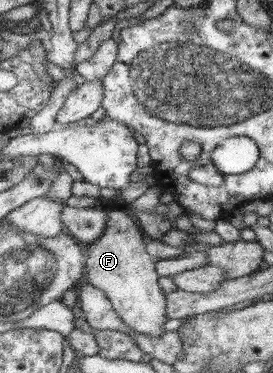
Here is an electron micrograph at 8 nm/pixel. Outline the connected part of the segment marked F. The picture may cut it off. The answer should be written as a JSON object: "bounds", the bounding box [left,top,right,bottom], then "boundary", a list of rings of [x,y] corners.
{"bounds":[85,205,168,336],"boundary":[[[108,205],[106,230],[88,247],[85,282],[105,292],[124,326],[146,336],[162,336],[166,332],[164,324],[168,321],[167,298],[158,286],[154,262],[156,260],[144,248],[144,236],[138,222],[124,209]]]}

